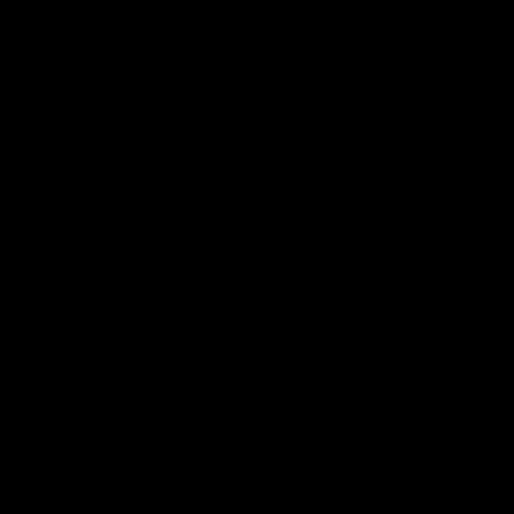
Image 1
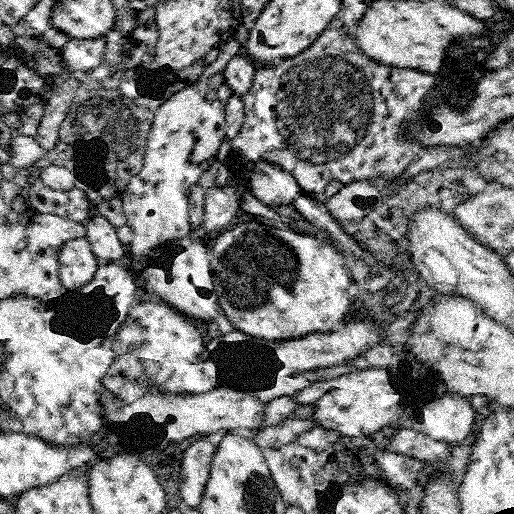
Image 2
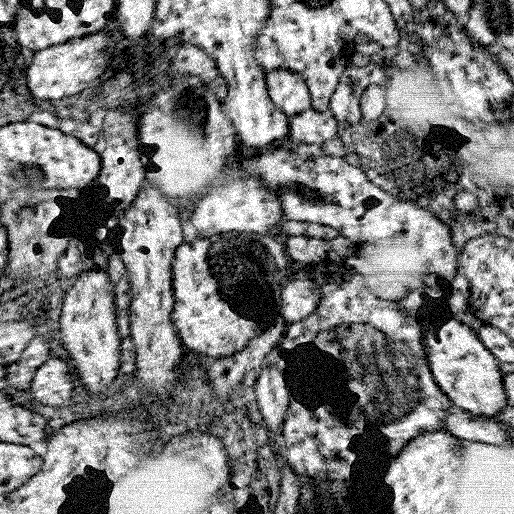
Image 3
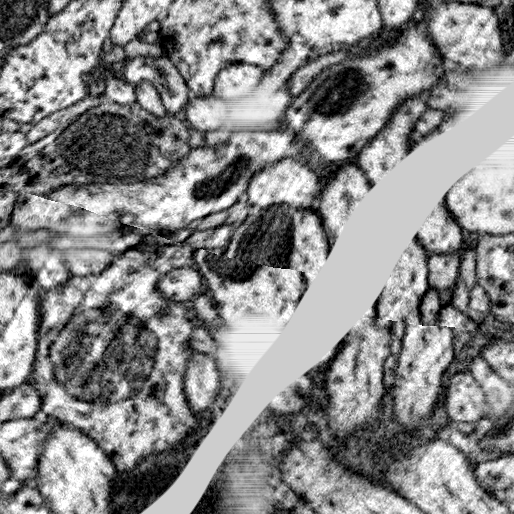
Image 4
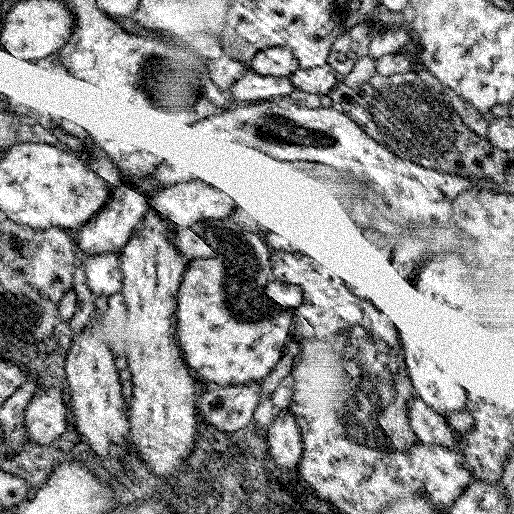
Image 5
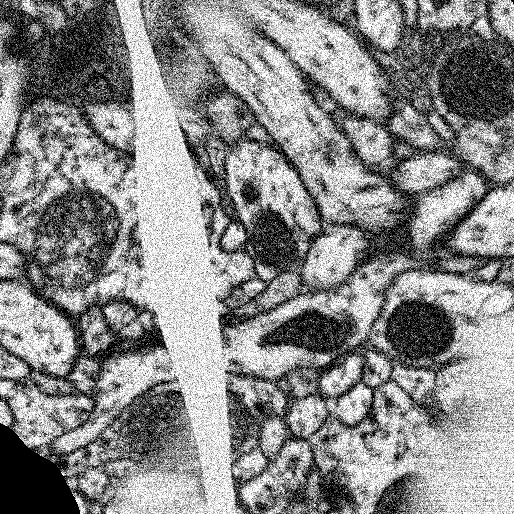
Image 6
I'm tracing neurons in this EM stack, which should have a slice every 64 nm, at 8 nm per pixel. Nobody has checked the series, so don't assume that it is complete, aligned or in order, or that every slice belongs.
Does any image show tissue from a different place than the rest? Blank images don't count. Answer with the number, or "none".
none

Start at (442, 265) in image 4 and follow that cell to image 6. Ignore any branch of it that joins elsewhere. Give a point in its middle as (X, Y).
(425, 170)

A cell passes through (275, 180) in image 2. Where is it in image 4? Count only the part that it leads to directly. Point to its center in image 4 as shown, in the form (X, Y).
(180, 284)

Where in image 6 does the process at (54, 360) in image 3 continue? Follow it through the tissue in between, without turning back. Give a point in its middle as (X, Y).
(377, 15)

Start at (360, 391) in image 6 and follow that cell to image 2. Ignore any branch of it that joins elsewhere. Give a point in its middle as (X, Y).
(78, 262)

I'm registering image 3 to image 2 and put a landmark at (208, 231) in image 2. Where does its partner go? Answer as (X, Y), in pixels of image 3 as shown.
(287, 234)

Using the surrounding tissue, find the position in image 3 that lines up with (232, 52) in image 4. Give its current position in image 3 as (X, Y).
(288, 64)

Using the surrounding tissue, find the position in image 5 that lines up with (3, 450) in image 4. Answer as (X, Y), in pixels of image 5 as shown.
(462, 488)

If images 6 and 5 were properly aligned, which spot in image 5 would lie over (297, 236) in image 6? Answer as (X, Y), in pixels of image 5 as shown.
(222, 277)

